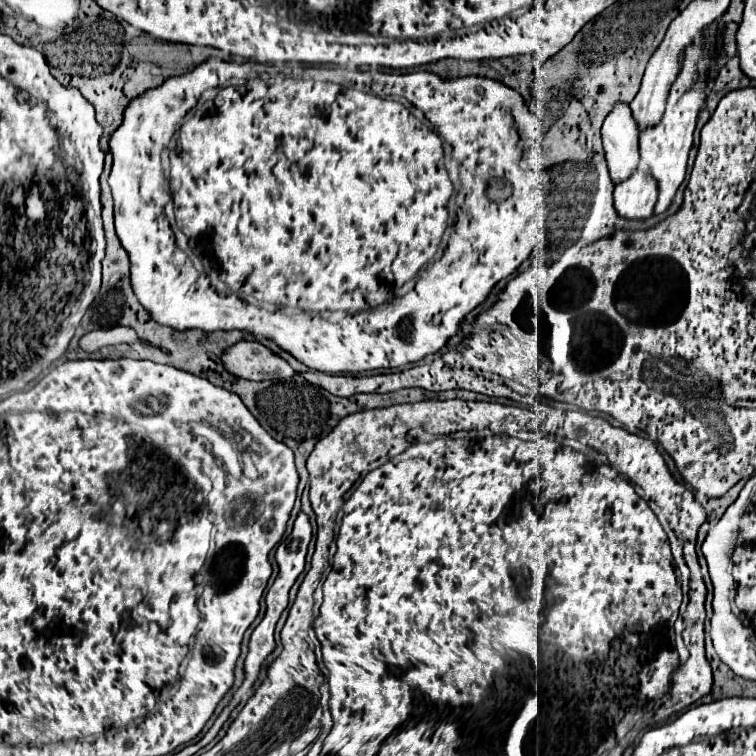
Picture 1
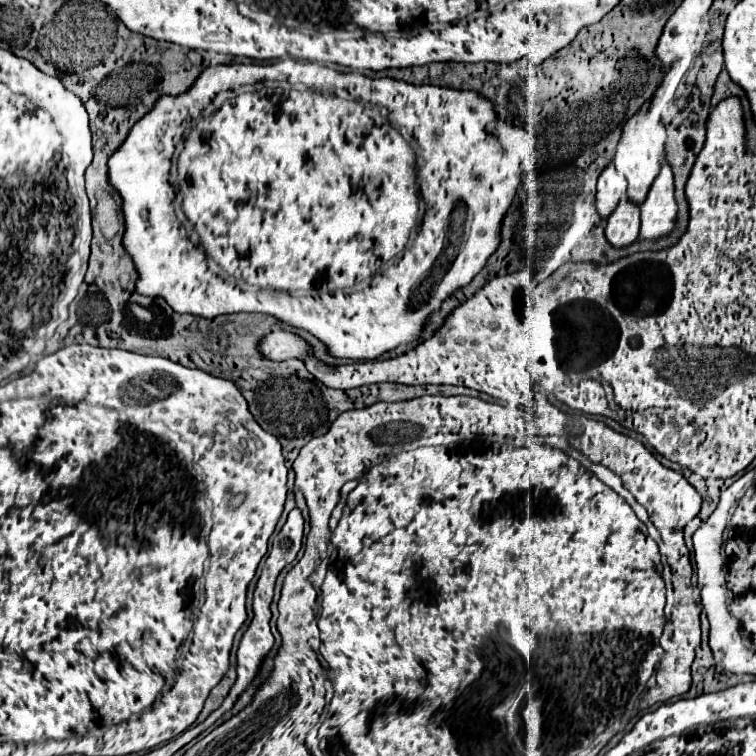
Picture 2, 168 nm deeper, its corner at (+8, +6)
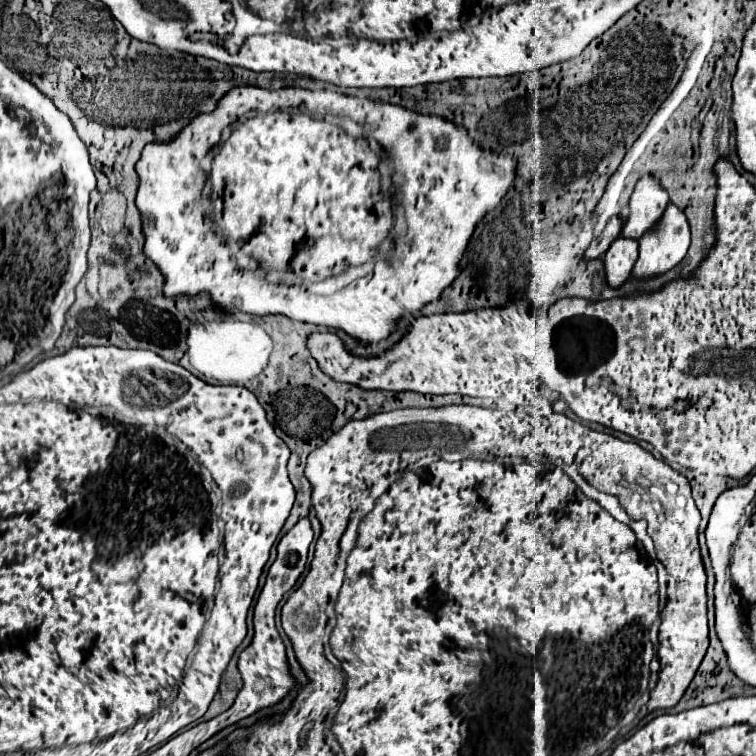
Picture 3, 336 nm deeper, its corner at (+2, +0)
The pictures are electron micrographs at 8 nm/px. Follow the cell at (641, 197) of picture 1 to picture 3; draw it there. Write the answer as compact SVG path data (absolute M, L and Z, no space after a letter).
M623 235L611 243L607 253L603 255L607 283L611 287L619 287L629 277L637 261L637 249L639 249L637 239L625 239Z

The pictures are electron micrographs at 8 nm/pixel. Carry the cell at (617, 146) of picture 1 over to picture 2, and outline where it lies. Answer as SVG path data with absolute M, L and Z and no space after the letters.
M609 165L597 183L597 201L595 201L595 209L599 213L599 217L605 221L615 207L619 205L623 193L627 189L627 181L625 177L619 177L619 173L615 171L613 165Z

